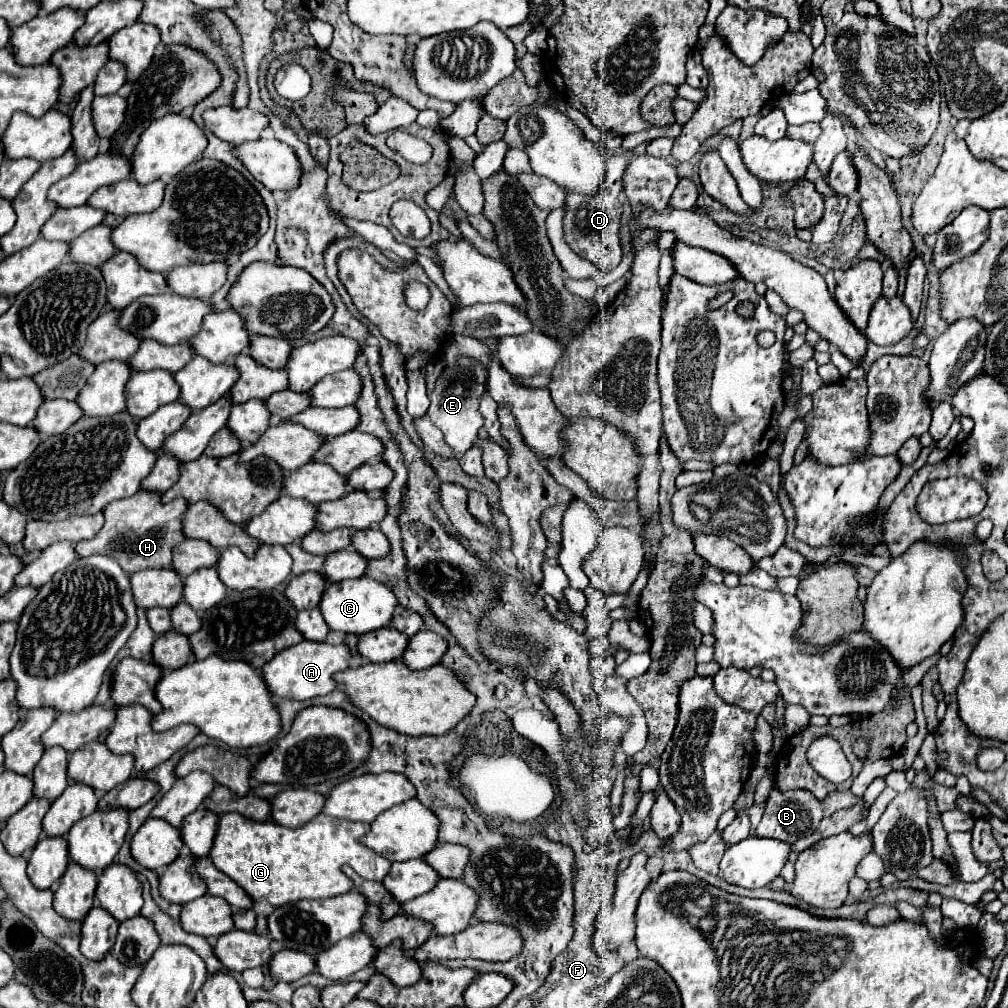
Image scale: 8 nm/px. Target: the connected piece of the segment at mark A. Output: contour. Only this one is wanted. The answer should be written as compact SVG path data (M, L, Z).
M300 641L298 645L292 645L276 653L270 659L270 663L264 663L262 679L274 697L280 697L280 699L290 697L296 701L308 701L312 697L328 695L328 691L334 691L336 683L332 683L332 675L336 671L348 669L348 661L350 661L350 651L346 645Z

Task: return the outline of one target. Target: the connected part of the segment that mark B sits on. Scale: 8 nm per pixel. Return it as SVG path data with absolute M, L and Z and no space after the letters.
M774 787L772 793L770 793L770 799L766 803L764 817L762 817L760 825L756 827L756 837L768 837L768 839L794 843L800 837L812 835L818 829L818 825L820 825L820 821L824 817L830 817L838 809L848 809L848 807L852 807L858 801L860 799L856 795L852 795L852 791L834 791L832 795L828 795L828 799L824 803L820 803L818 799L812 799L812 795L808 795L808 791L778 793L776 787Z

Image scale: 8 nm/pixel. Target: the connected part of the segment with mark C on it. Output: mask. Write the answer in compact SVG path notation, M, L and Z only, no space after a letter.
M358 577L358 579L340 581L340 583L330 583L318 607L332 631L362 635L362 633L386 627L392 619L396 605L398 605L396 597L388 587L384 587L384 583L376 583L374 579L368 579L368 577Z

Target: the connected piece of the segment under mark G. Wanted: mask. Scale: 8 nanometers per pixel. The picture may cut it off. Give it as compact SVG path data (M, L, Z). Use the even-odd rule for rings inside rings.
M228 813L228 815L220 815L218 819L218 831L214 837L214 845L210 849L210 859L218 871L228 875L232 881L236 881L254 901L266 897L272 907L282 907L286 903L294 903L300 899L336 897L352 889L352 881L340 871L342 865L350 865L362 879L370 879L370 881L382 881L384 875L388 875L390 861L376 855L374 851L368 851L368 847L358 843L358 837L366 835L368 827L370 827L368 823L352 823L320 813L306 825L288 829L272 821L258 823L258 821L248 821L242 815Z

